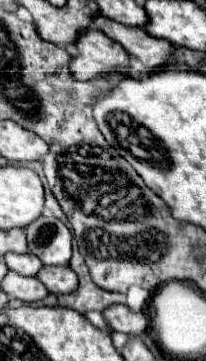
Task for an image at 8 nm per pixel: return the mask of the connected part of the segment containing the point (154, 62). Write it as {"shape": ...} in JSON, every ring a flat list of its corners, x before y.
{"shape":[[96,17,94,19,94,29,106,33,114,41,118,41,130,55,142,61,146,67,146,75,154,73,154,69,160,69,162,65,170,63,170,57,174,53,174,45,166,39,158,39,148,35,144,29,130,29,126,25,114,23,106,17]]}

